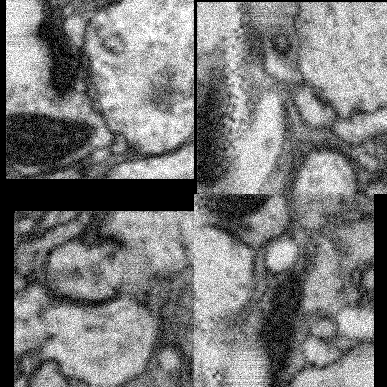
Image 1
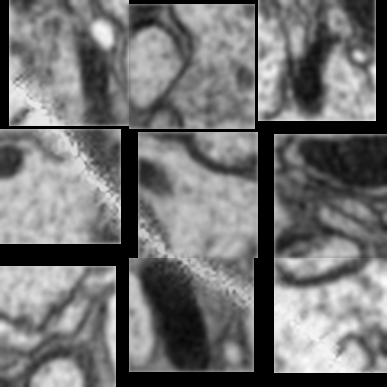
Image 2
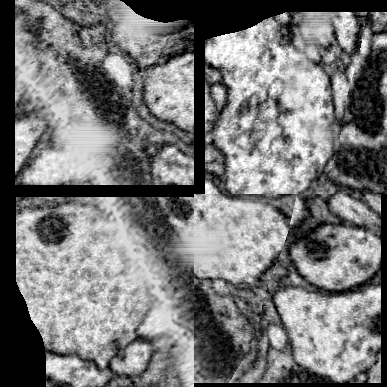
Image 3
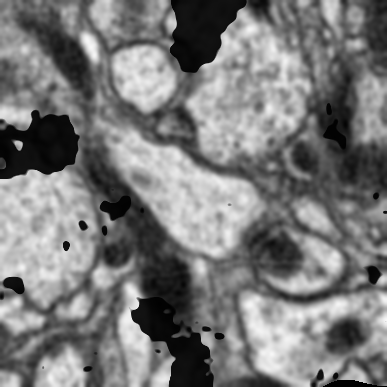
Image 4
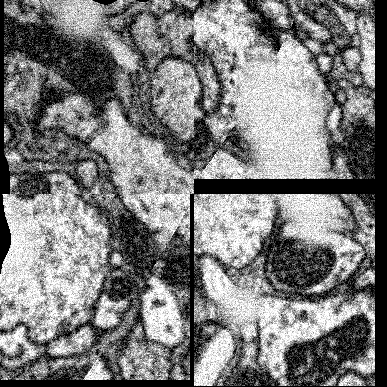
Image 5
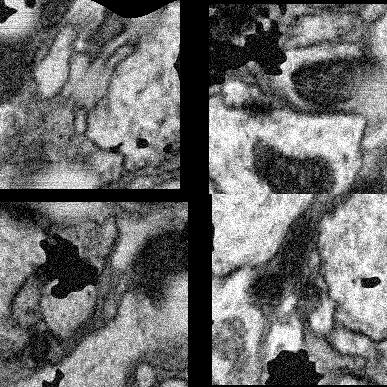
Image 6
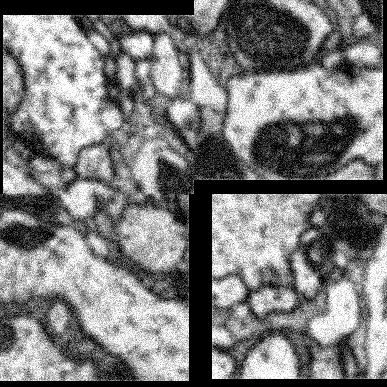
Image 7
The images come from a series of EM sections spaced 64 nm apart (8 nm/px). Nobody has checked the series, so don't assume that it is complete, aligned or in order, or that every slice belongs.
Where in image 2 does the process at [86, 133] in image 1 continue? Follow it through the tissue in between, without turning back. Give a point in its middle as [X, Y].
[384, 139]

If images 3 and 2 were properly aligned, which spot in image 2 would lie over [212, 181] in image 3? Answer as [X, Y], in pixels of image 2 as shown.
[179, 138]

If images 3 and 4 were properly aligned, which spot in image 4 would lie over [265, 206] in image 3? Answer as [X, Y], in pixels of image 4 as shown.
[253, 184]

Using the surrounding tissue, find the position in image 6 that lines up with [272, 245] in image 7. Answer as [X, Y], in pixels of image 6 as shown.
[355, 295]

